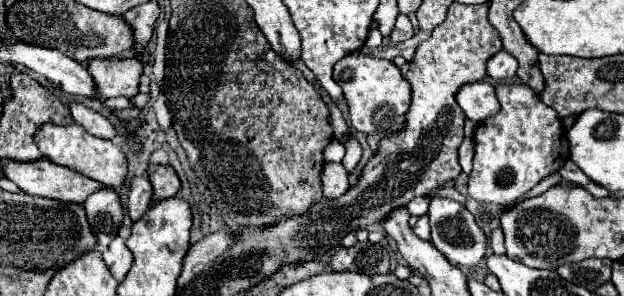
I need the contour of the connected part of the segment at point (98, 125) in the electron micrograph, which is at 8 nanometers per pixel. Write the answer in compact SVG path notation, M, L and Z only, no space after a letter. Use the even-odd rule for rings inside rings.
M72 102L72 104L68 104L68 108L70 108L74 122L80 124L86 132L90 132L98 138L108 138L108 140L116 138L116 132L114 132L114 128L106 116L94 112L92 108L84 106L82 102Z

